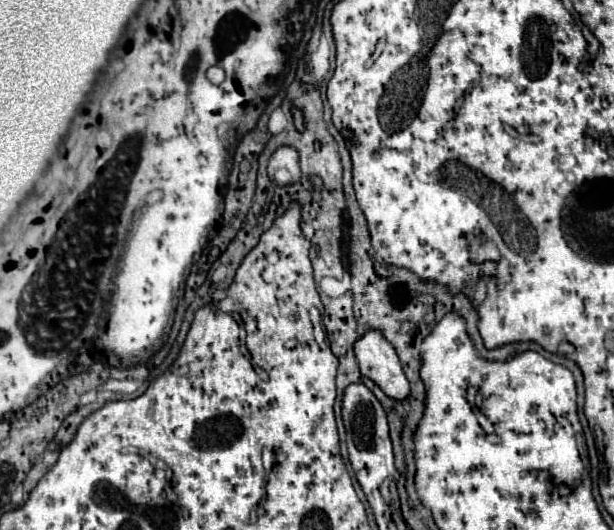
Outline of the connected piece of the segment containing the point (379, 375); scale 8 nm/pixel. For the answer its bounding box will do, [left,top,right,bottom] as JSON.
[355,330,409,402]

